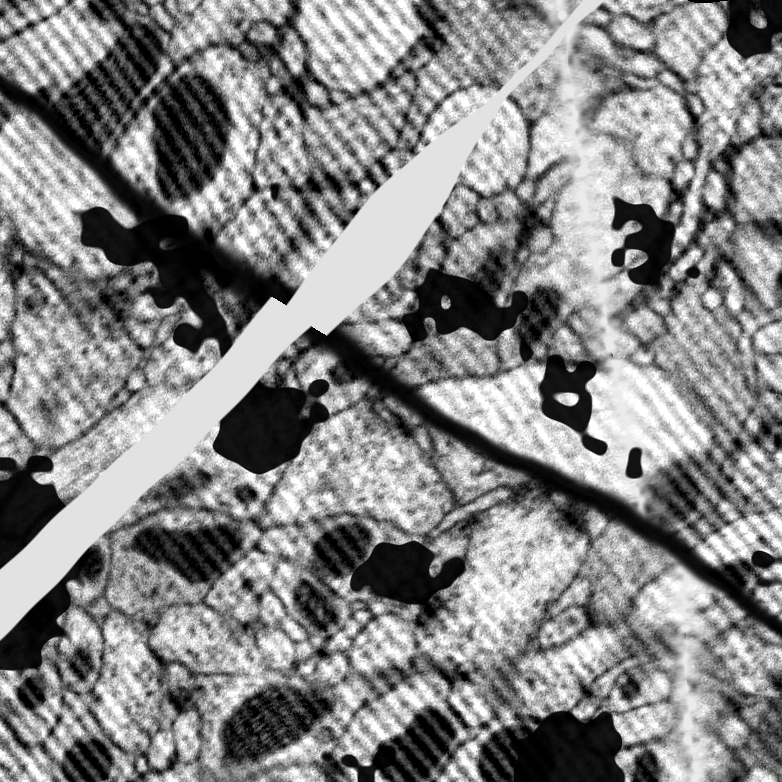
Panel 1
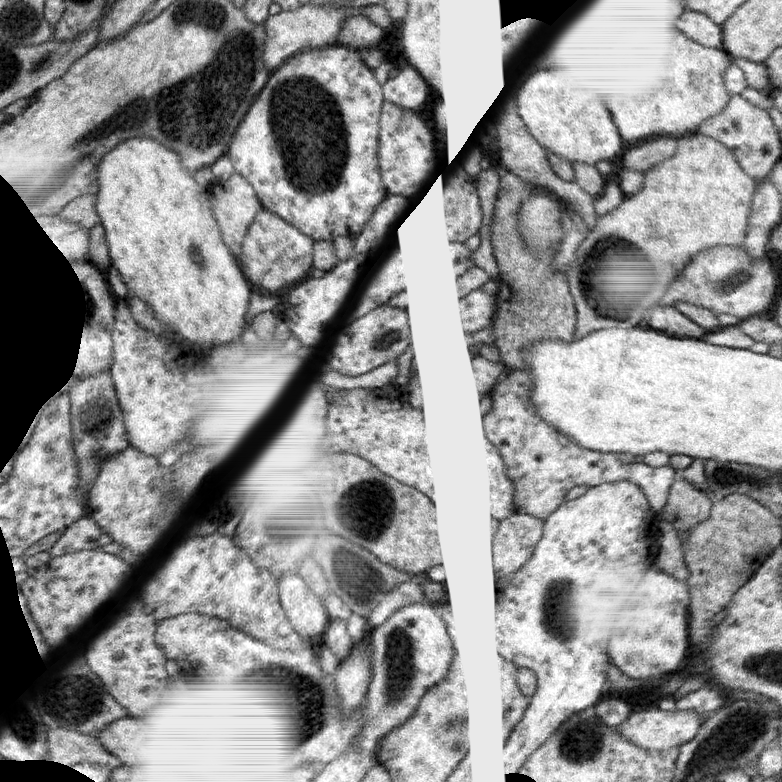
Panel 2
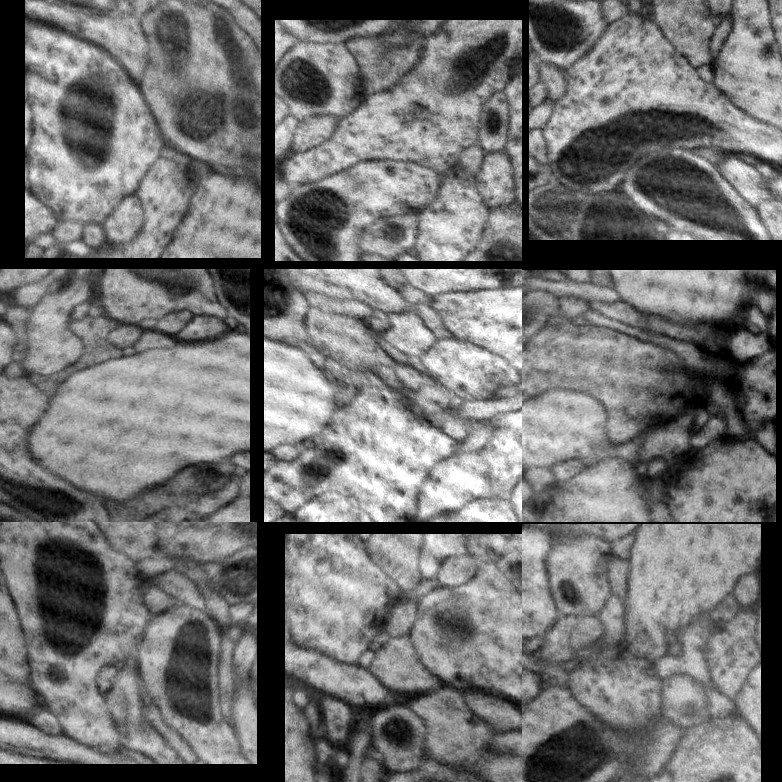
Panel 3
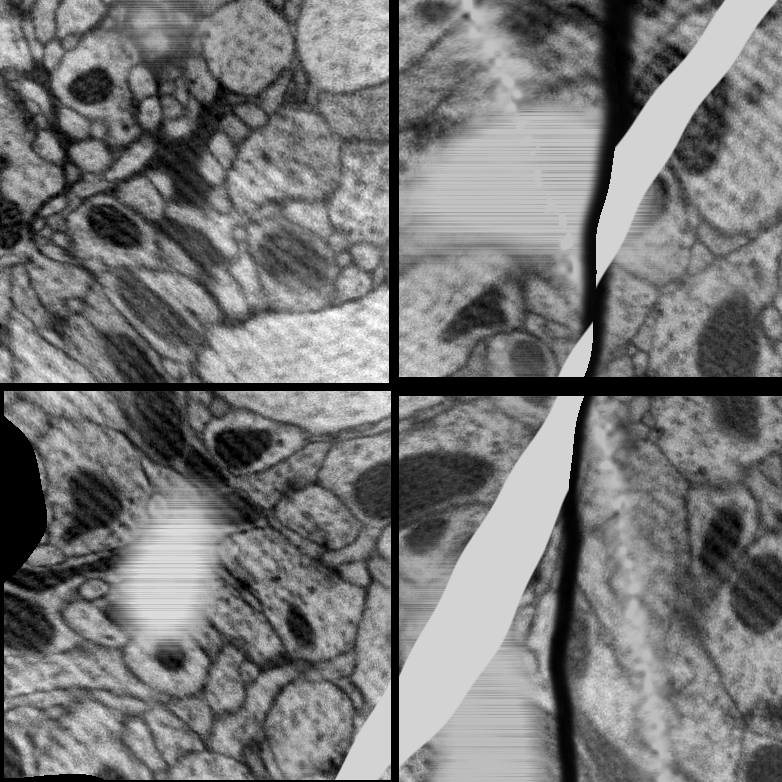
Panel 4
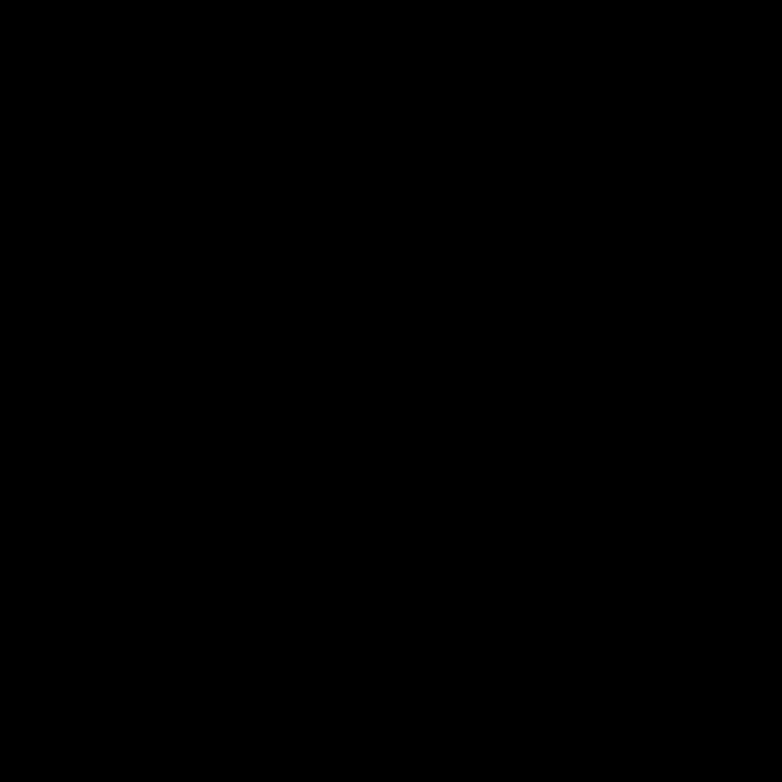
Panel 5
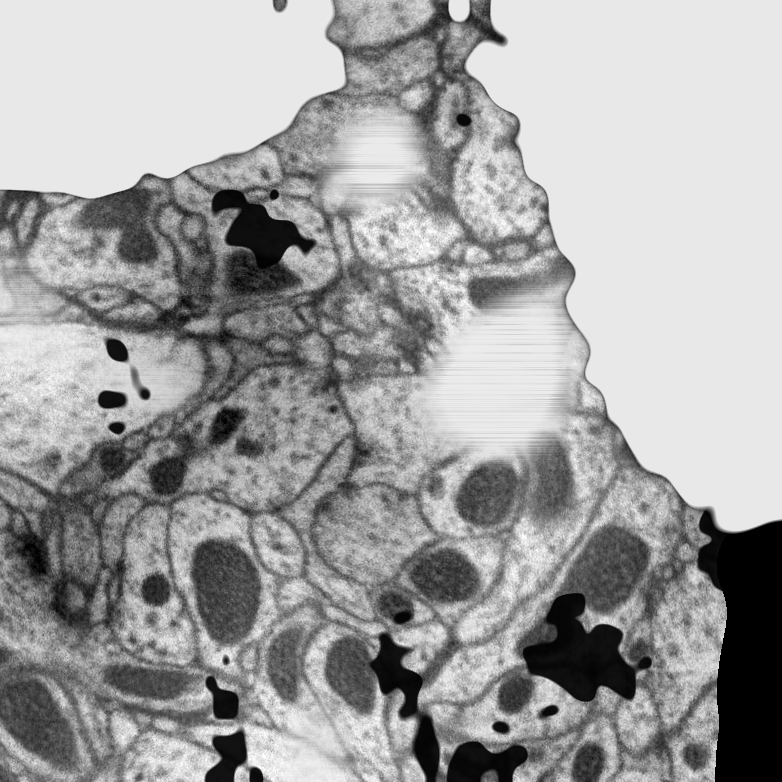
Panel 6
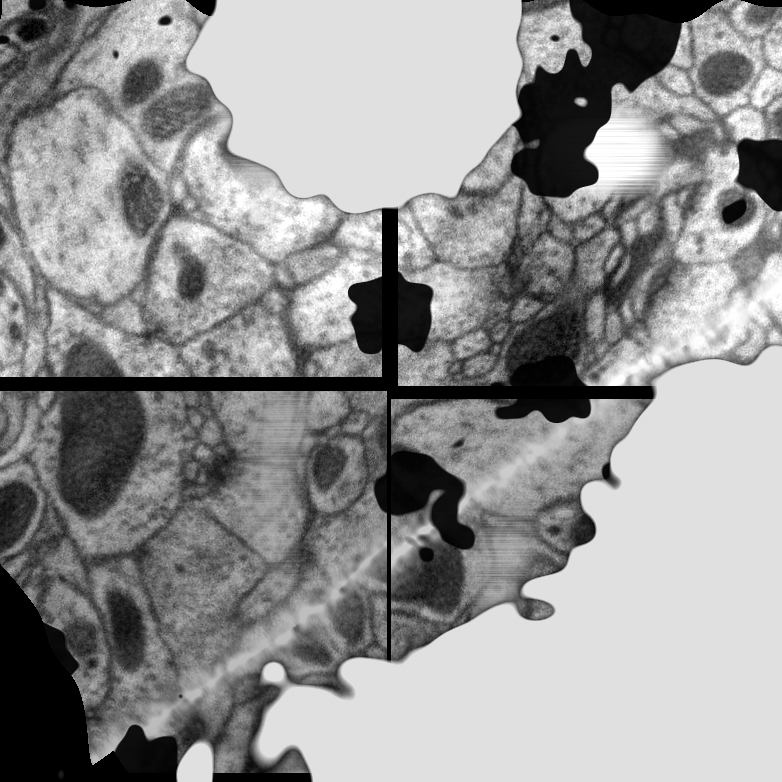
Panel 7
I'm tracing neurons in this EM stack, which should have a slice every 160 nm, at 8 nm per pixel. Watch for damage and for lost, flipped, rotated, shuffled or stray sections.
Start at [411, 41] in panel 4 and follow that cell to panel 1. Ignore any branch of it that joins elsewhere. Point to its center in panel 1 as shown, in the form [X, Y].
[357, 18]

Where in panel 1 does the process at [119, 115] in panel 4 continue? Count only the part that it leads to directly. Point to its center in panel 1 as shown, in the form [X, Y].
[656, 123]

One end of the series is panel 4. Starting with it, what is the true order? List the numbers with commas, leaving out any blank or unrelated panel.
4, 7, 1, 2, 3, 6

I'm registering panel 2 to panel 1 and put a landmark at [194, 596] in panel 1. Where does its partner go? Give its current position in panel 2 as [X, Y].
[220, 540]

